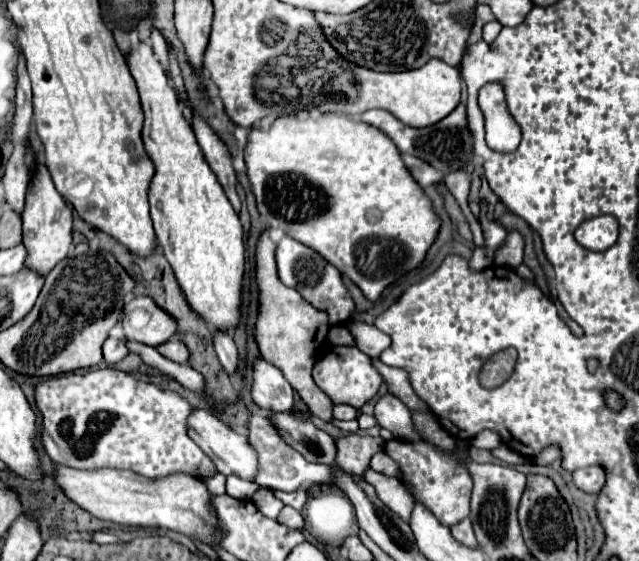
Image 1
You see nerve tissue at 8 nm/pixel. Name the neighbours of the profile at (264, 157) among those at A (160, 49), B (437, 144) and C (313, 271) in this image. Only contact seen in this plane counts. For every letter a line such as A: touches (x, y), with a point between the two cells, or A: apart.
A: apart
B: touches (382, 132)
C: touches (315, 251)

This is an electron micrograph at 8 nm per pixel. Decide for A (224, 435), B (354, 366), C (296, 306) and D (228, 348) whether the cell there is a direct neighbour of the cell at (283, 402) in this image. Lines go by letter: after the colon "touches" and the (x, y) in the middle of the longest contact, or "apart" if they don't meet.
A: apart
B: apart
C: touches (279, 371)
D: apart

